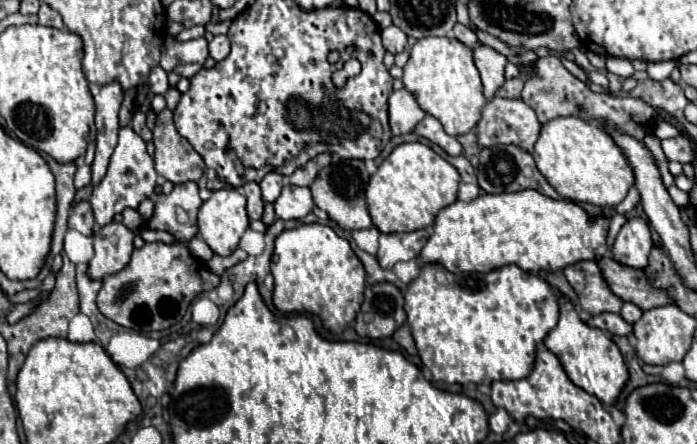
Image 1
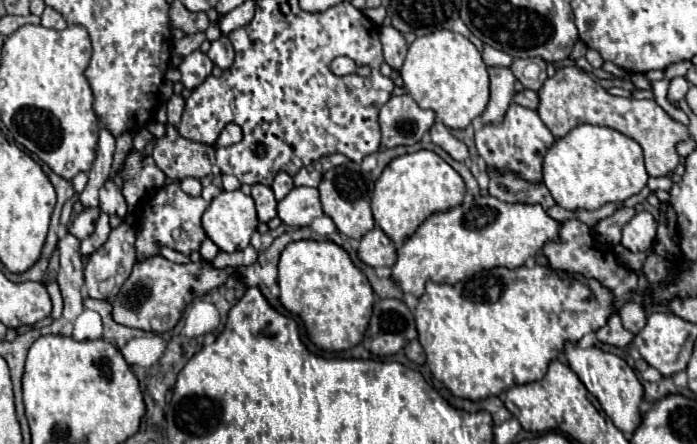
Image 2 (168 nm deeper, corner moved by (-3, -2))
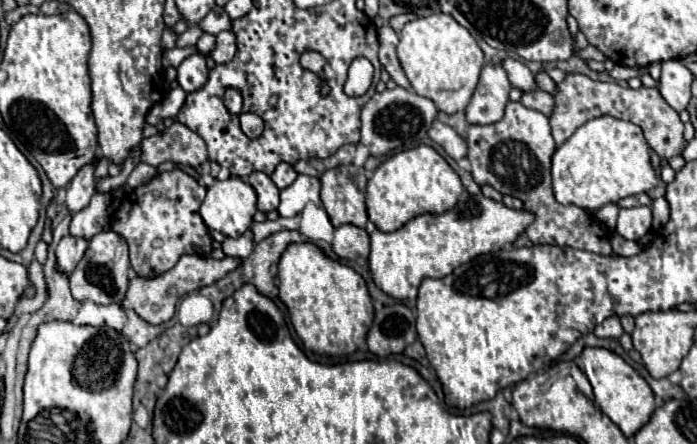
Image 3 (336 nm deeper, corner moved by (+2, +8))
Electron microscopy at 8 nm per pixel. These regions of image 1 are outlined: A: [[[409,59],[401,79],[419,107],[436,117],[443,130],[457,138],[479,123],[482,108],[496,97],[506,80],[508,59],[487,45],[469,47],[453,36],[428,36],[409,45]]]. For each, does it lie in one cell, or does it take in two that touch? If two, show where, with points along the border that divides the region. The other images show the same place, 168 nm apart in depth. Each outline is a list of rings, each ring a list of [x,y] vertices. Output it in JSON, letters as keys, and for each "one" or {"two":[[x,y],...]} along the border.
{"A":{"two":[[472,48],[472,57],[481,80],[483,96],[488,101]]}}

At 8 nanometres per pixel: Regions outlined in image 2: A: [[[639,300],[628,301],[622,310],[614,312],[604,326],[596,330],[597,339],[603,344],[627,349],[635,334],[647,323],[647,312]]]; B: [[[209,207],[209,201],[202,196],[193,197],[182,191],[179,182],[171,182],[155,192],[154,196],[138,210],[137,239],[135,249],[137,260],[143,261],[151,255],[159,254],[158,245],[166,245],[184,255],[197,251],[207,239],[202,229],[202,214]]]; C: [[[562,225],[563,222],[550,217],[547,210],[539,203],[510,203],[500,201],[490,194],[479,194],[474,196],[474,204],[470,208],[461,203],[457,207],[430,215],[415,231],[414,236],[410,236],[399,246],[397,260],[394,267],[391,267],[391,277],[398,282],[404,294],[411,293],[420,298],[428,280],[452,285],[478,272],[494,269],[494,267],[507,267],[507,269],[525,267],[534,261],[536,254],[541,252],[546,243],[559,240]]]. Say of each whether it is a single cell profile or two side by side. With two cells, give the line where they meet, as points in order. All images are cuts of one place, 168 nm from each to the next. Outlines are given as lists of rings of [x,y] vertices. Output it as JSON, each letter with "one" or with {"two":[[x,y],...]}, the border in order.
{"A":{"two":[[619,312],[621,323],[628,330],[635,333]]},"B":"one","C":"one"}

